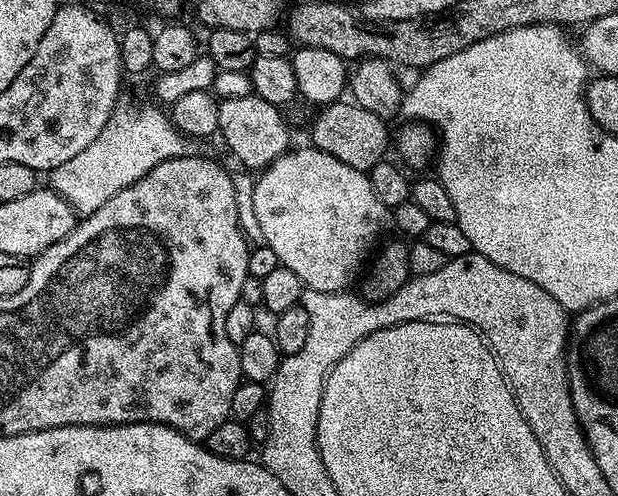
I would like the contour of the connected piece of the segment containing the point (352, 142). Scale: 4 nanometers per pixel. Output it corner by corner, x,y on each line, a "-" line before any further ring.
353,100
333,101
331,105
323,105
317,110
314,122
310,125
309,144
313,148
332,155
332,159
340,159
340,163
348,163
348,167
368,171
376,167
387,156
386,148
391,148
392,133
386,130
383,114
368,111
365,105
355,104

